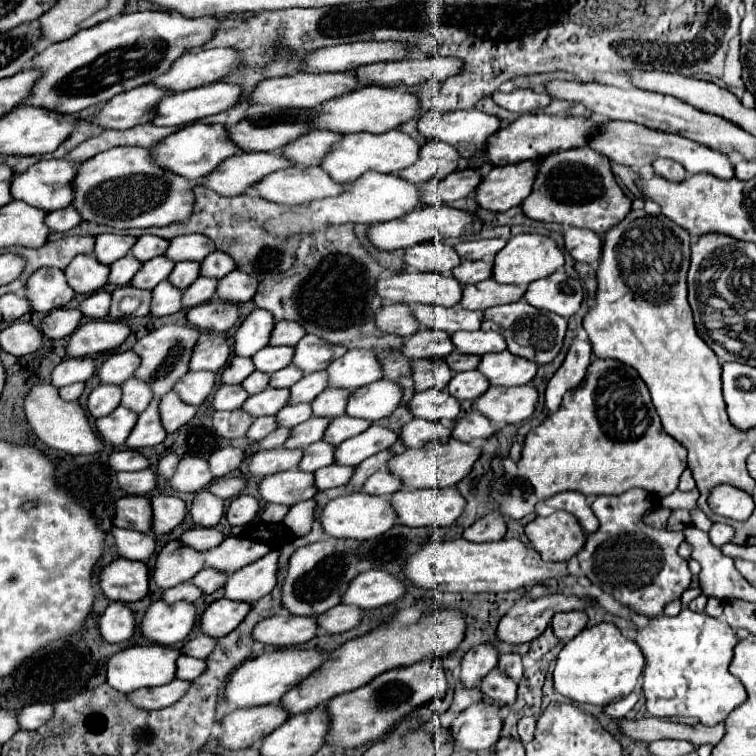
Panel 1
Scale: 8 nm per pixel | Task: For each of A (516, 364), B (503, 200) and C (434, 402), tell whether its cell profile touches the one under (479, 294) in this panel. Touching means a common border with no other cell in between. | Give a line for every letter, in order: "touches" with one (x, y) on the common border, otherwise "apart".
A: apart
B: apart
C: apart

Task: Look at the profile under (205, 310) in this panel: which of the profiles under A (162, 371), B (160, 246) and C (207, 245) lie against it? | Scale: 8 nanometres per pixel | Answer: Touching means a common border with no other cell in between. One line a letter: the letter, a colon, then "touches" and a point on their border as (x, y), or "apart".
A: touches (193, 327)
B: apart
C: apart

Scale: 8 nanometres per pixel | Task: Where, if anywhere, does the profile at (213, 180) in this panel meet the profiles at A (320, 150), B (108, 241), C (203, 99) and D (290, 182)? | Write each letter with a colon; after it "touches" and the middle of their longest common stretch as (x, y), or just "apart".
A: touches (287, 157)
B: apart
C: apart
D: touches (269, 174)

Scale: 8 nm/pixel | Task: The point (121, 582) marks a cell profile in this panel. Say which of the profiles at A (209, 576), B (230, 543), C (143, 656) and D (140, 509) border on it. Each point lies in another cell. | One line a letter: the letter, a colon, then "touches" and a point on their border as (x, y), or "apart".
A: apart
B: apart
C: apart
D: apart

